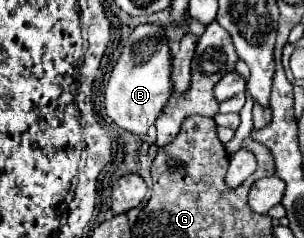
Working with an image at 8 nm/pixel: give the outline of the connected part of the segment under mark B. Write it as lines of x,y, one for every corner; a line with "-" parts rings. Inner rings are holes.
158,23
138,25
132,31
106,85
104,107
106,107
108,117
122,129
136,135
144,135
148,127
154,125
162,107
170,99
170,93
172,93
170,71
172,67
170,67
168,41
166,41
162,25

